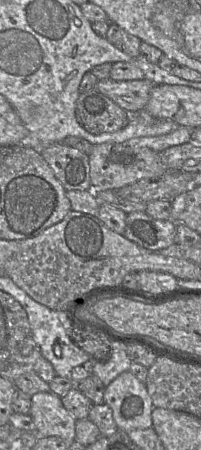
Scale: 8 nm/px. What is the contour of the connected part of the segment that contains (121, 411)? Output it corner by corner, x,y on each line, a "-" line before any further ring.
130,370
119,374
105,387
104,402
111,408
122,431
152,427
153,403
145,383

